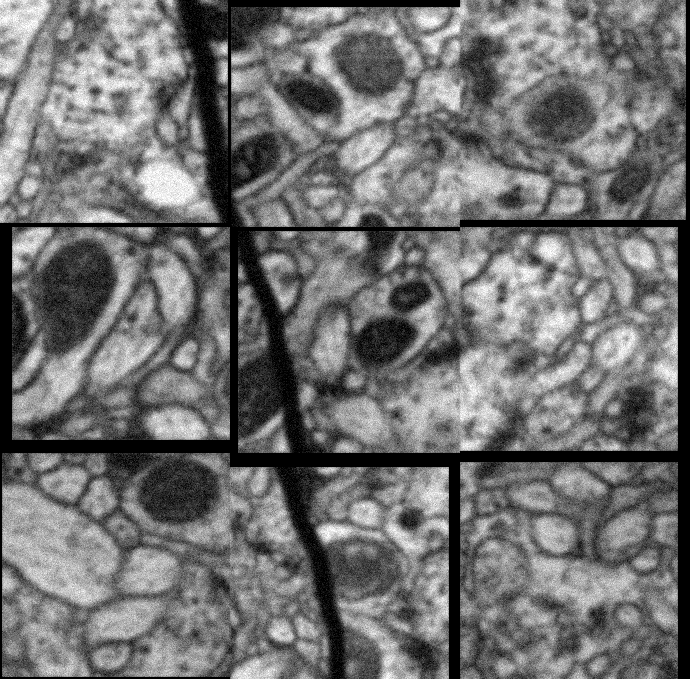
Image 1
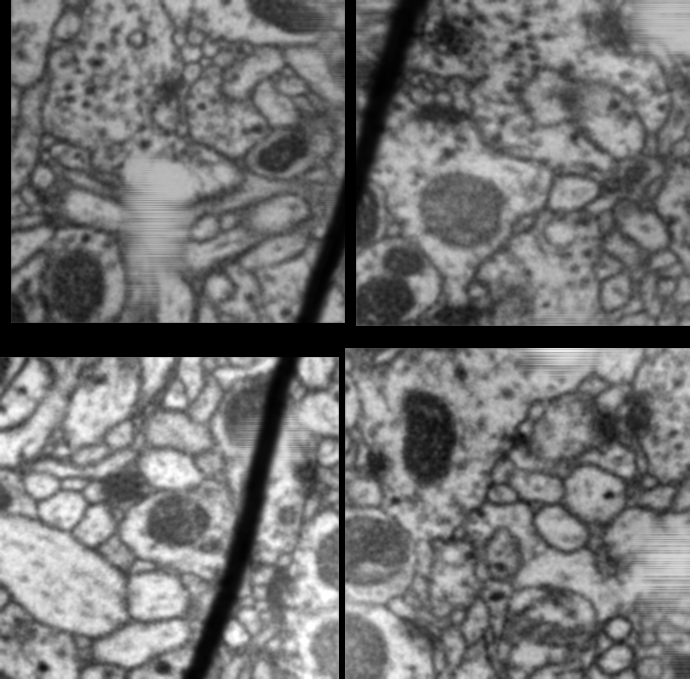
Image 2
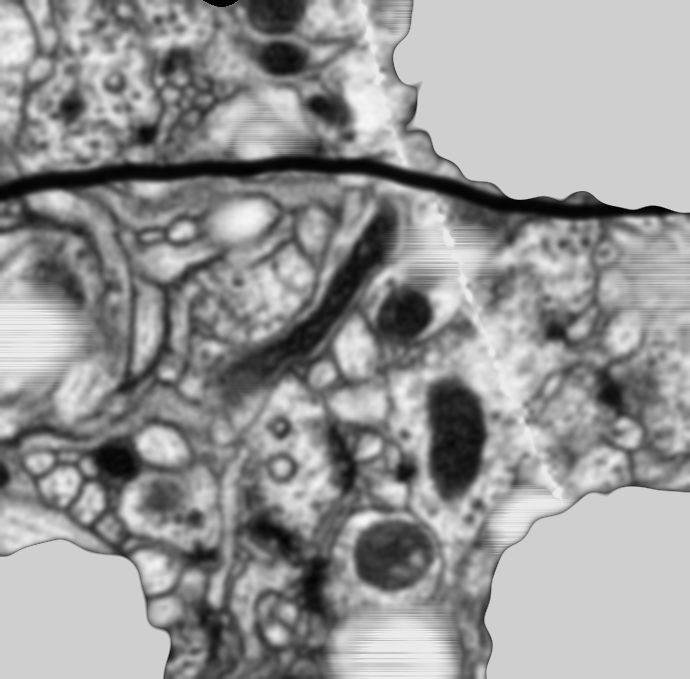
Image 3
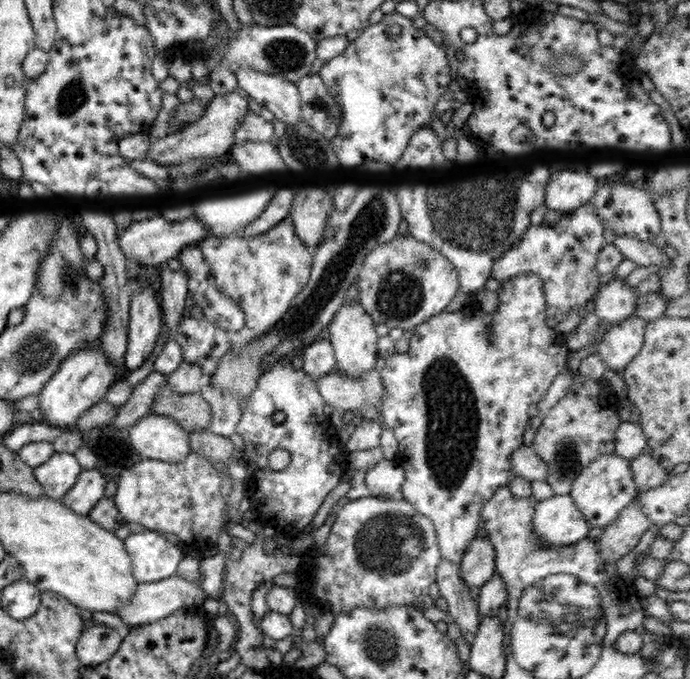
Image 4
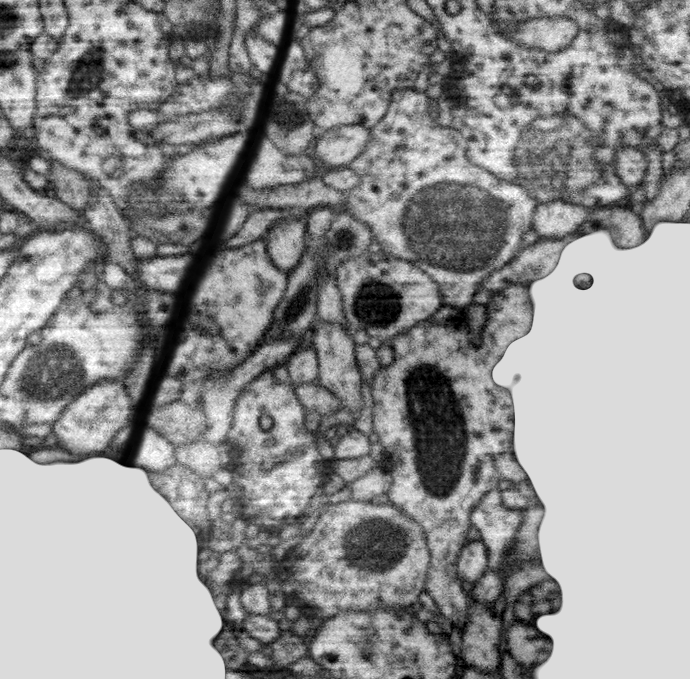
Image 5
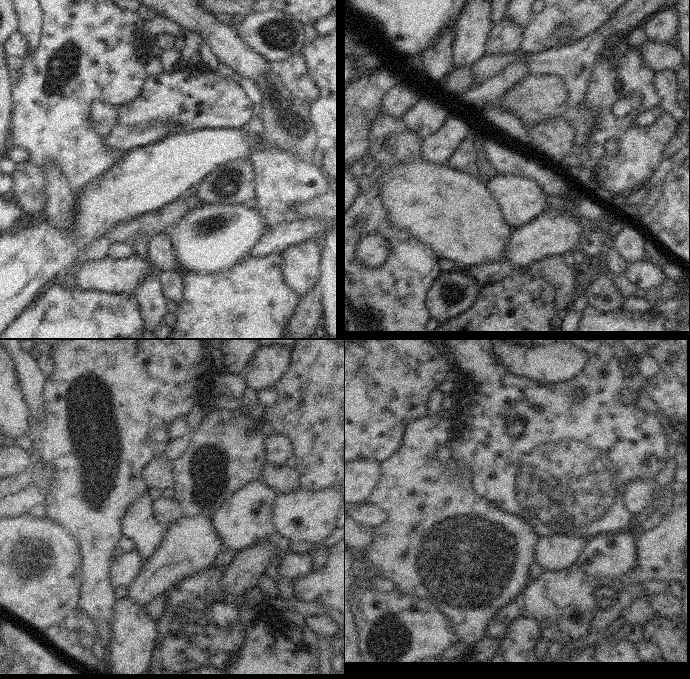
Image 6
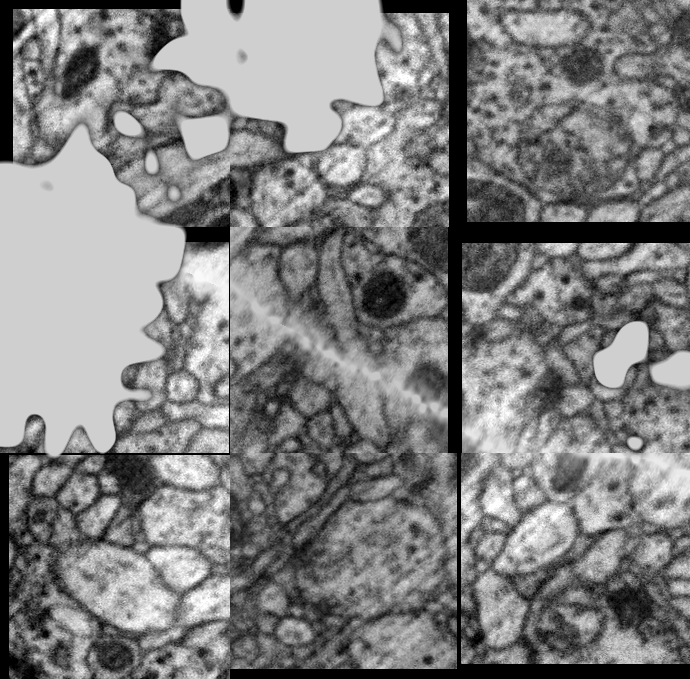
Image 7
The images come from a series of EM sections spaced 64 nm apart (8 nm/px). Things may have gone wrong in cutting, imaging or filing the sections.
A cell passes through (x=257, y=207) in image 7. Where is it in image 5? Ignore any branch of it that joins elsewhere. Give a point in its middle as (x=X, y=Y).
(x=265, y=167)

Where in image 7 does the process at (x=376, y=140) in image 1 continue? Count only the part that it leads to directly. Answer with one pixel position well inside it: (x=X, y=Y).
(x=342, y=166)

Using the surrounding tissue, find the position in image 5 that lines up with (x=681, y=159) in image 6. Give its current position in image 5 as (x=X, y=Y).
(x=330, y=494)

